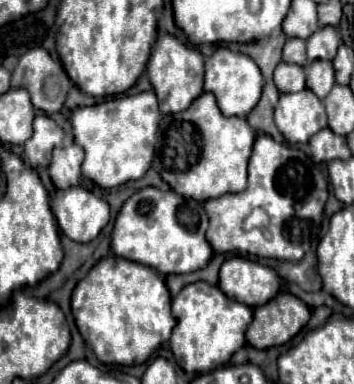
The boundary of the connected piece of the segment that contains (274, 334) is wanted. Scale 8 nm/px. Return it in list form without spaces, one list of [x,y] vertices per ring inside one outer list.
[[[279,293],[273,301],[253,309],[253,323],[245,337],[255,349],[269,349],[293,339],[309,321],[311,309],[291,293]]]

